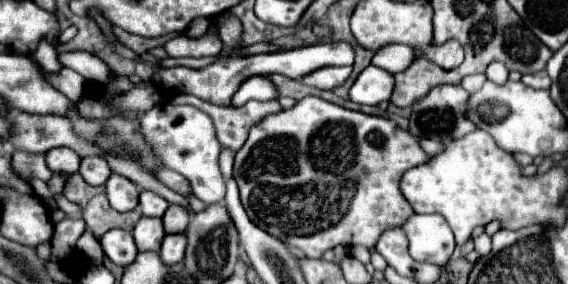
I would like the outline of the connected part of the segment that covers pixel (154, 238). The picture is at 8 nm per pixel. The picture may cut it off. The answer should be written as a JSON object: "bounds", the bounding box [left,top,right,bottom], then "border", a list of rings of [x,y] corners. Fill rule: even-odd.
{"bounds":[132,218,166,252],"border":[[[140,218],[132,230],[132,236],[138,252],[158,252],[166,234],[162,230],[160,218]]]}

